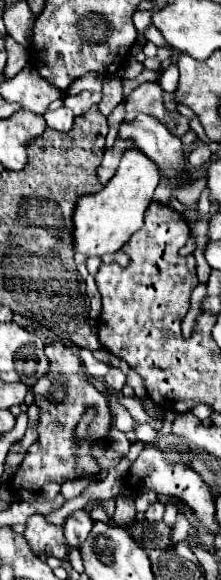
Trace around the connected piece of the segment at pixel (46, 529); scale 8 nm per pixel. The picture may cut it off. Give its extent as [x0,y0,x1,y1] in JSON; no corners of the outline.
[23,515,67,559]

